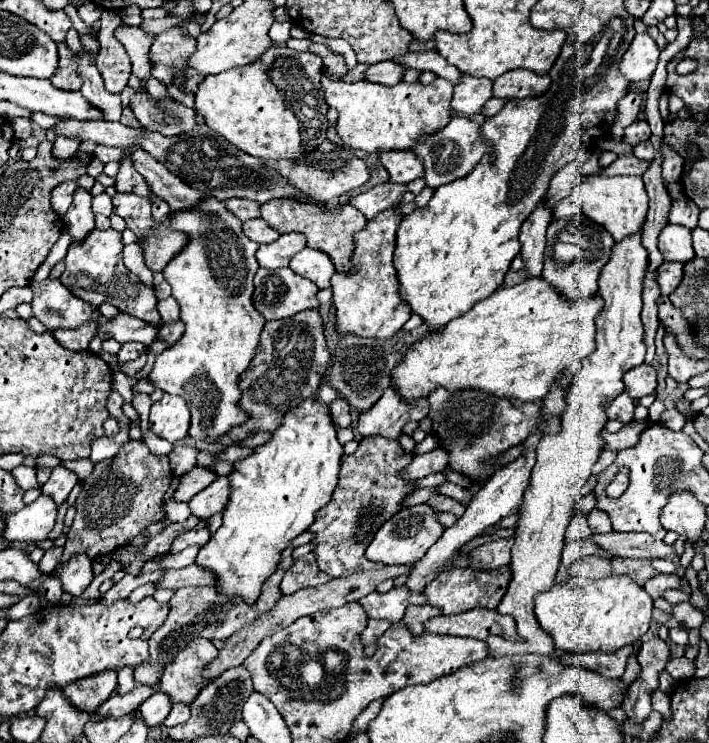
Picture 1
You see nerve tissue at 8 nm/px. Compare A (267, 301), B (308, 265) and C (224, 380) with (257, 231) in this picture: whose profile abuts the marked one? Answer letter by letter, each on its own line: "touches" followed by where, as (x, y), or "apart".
A: apart
B: apart
C: touches (247, 236)

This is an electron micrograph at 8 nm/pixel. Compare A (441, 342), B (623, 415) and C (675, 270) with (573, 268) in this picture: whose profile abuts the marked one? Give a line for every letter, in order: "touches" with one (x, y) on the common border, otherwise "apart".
A: touches (563, 294)
B: apart
C: apart

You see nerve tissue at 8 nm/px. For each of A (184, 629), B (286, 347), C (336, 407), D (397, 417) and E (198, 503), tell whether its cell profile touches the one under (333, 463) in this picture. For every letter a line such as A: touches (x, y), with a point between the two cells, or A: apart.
A: touches (242, 599)
B: touches (291, 408)
C: touches (330, 417)
D: apart
E: touches (230, 491)

